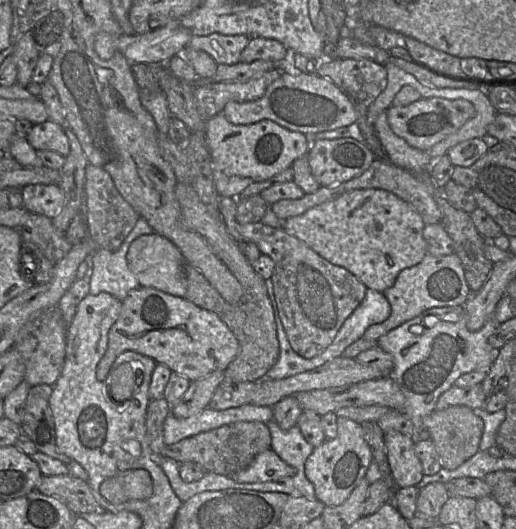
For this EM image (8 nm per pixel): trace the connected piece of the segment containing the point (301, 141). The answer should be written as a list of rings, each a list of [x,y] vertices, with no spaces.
[[[221,113],[206,120],[204,135],[215,190],[219,196],[235,199],[248,185],[269,179],[290,167],[296,159],[306,156],[311,143],[310,136],[289,130],[271,120],[234,125]]]

